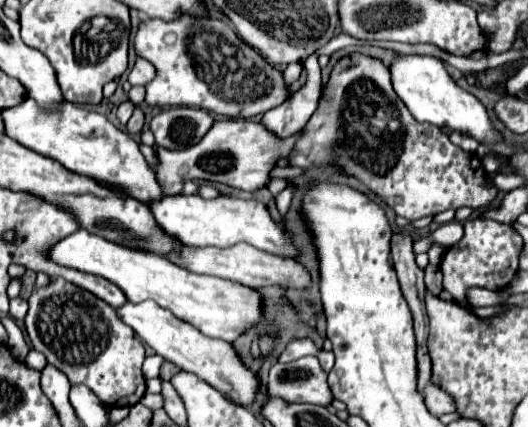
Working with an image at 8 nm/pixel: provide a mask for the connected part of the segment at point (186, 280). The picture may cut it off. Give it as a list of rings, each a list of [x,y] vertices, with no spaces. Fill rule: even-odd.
[[[77,229],[75,233],[57,241],[47,251],[47,257],[61,267],[69,267],[69,269],[75,269],[81,273],[105,277],[107,281],[121,287],[123,293],[127,295],[127,299],[133,303],[153,299],[157,305],[161,305],[163,309],[169,309],[175,317],[179,317],[183,321],[189,321],[189,317],[197,313],[199,323],[217,325],[217,329],[211,329],[211,327],[201,329],[201,333],[205,333],[205,335],[217,335],[219,339],[223,339],[225,327],[233,325],[233,341],[235,341],[245,331],[245,327],[259,323],[259,319],[261,319],[261,299],[259,299],[259,293],[255,293],[253,289],[249,289],[241,283],[235,283],[235,281],[189,273],[187,269],[181,269],[181,267],[173,265],[171,261],[165,261],[161,255],[105,241],[103,237],[91,235],[85,229]],[[219,301],[247,301],[247,317],[245,315],[239,317],[235,313],[233,323],[225,323],[223,317],[229,317],[225,307],[229,307],[229,305],[221,305]]]

